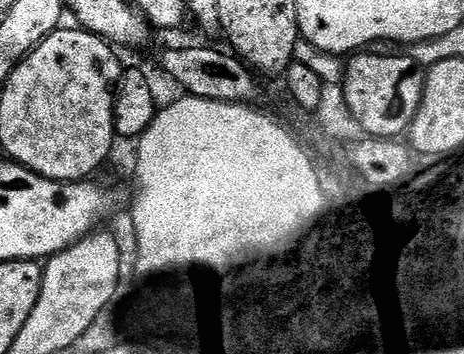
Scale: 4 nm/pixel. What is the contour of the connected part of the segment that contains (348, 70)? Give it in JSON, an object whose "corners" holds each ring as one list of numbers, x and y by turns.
{"corners":[[358,52,344,67,342,90,346,94,352,116,363,126,366,135,393,139,405,135,420,108,426,83,423,63,407,55,380,56,371,52]]}

